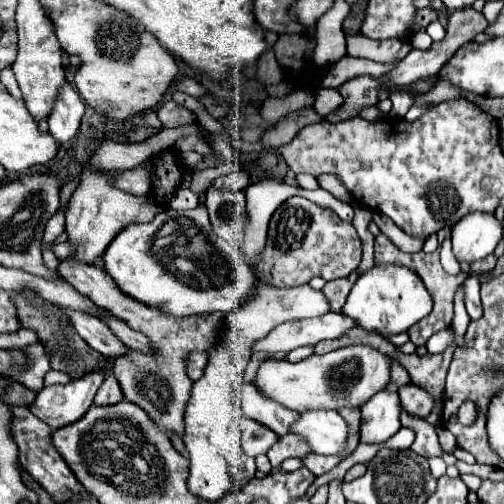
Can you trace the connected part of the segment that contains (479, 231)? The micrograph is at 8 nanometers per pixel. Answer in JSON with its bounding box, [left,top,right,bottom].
[453,212,503,262]

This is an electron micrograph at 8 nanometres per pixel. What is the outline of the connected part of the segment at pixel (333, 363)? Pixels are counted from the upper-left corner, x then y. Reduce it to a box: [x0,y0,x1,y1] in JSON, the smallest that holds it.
[253,346,391,412]

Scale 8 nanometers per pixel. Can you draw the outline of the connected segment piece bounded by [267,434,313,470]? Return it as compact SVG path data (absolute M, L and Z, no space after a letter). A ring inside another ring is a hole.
M287 434L281 436L279 442L267 452L273 470L279 470L281 462L285 458L305 458L305 454L311 454L313 450L309 450L309 446L305 446L305 442L301 442L301 438L297 438L297 434Z

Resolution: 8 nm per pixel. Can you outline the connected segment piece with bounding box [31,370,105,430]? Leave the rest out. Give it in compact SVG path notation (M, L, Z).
M95 370L89 376L79 378L77 382L69 382L65 386L47 386L37 394L31 410L53 430L69 426L83 418L85 412L91 408L95 392L103 380L105 372Z

